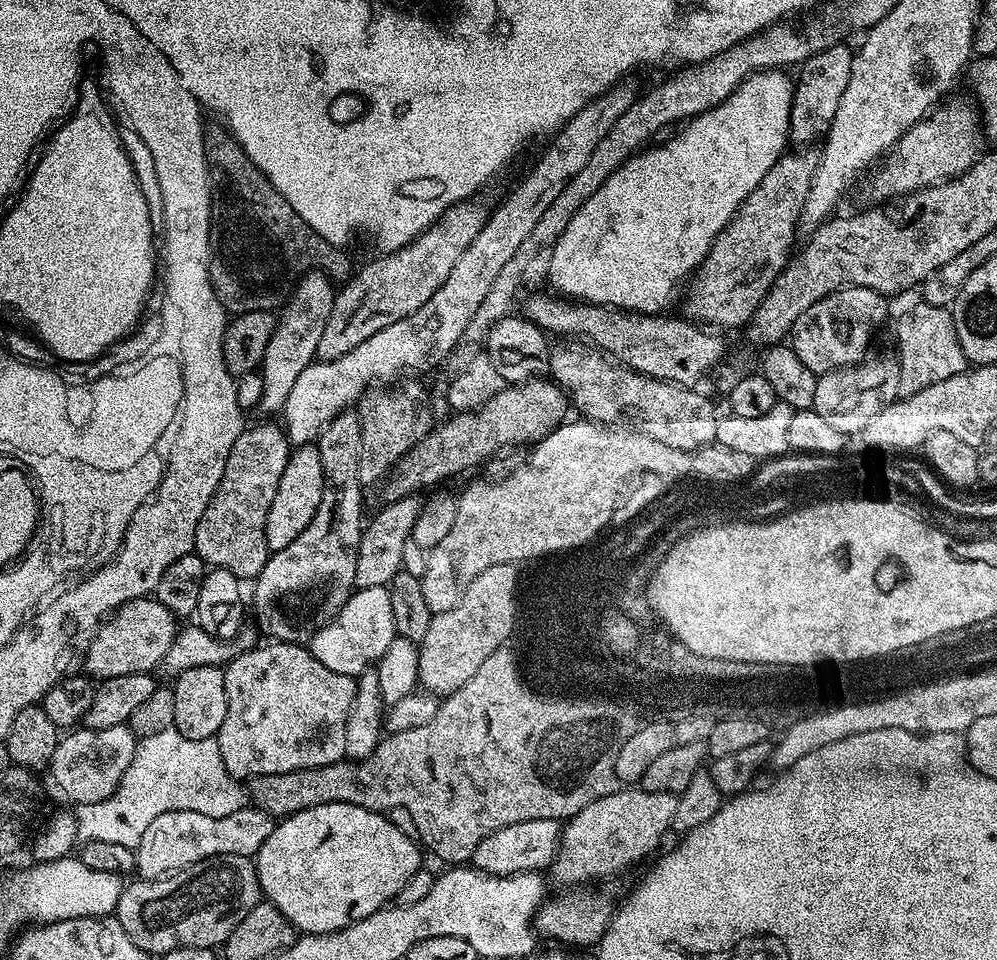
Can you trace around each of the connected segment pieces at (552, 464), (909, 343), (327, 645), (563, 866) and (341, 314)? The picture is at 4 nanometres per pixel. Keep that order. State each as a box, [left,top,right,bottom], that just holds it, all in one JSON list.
[[420,418,694,614],[896,302,970,397],[310,586,397,678],[550,786,677,888],[315,243,454,361]]

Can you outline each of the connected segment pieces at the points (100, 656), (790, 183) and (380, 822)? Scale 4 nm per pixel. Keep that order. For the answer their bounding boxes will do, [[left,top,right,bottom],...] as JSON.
[[84,597,178,682],[684,151,820,330],[254,804,422,936]]

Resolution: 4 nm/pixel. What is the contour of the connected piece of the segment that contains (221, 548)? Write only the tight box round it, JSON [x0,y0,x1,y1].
[194,424,290,582]

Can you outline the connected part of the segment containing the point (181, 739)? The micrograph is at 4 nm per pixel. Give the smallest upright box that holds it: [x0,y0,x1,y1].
[79,727,246,849]

